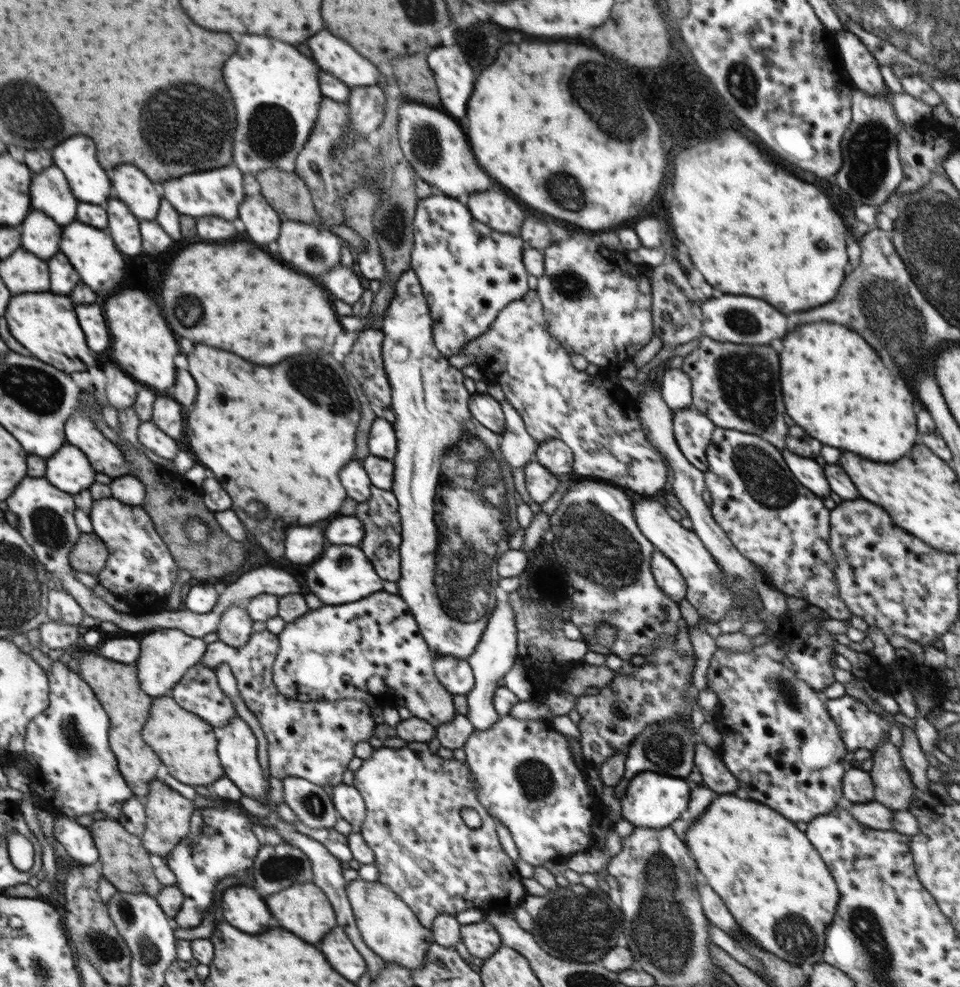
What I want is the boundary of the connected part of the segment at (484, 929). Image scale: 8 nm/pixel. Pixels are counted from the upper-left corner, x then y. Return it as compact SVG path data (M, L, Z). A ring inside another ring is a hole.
M486 920L460 925L460 934L468 952L482 960L494 955L503 944L499 932Z

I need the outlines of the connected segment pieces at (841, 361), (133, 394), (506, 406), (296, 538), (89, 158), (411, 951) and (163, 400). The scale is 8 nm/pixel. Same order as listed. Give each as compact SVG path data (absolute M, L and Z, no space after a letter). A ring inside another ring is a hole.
M812 322L812 324L802 324L796 326L792 332L786 334L786 338L782 340L784 348L780 352L780 384L782 384L782 394L784 394L784 404L786 404L786 414L800 426L804 428L810 436L814 436L816 440L820 440L822 444L830 444L842 450L850 450L862 458L870 458L874 462L894 462L898 458L902 458L912 446L914 440L918 436L916 432L916 414L914 414L914 396L910 394L908 386L904 384L902 378L896 378L888 372L888 368L882 364L882 360L878 358L878 354L850 328L834 324L834 322Z
M106 366L106 396L113 409L133 407L137 398L138 383L116 366Z
M506 400L501 402L501 410L505 416L505 431L501 434L500 450L502 458L514 472L534 460L539 442L528 433L522 417Z
M296 526L286 532L286 558L296 564L308 564L316 560L322 550L326 537L318 528Z
M70 138L70 142L62 142L52 156L54 164L66 170L66 178L70 178L70 186L74 186L74 194L78 194L82 202L102 204L110 198L112 184L96 160L96 146L90 138Z
M358 878L347 885L346 894L353 910L362 940L386 963L394 962L408 970L418 970L434 943L431 929L420 924L412 909L394 892L380 882L365 882Z
M160 395L153 409L151 418L163 431L177 440L184 432L184 416L180 404L175 402L170 396Z

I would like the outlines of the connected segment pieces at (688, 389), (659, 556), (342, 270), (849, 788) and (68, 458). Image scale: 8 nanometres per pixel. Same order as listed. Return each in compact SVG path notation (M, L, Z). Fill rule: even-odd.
M682 369L666 370L662 376L660 390L662 390L664 403L673 414L691 407L692 380Z
M659 551L652 552L650 570L652 570L658 586L670 599L679 603L683 598L686 598L685 578L667 556Z
M341 264L323 275L320 280L322 280L322 284L326 284L326 290L332 296L332 300L339 299L349 305L358 302L365 292L360 283L360 278L351 268L344 267Z
M850 764L843 777L843 802L868 803L874 798L875 785L871 775Z
M64 444L46 459L46 474L58 490L66 491L66 494L78 494L87 489L94 482L94 470L89 456L78 446Z

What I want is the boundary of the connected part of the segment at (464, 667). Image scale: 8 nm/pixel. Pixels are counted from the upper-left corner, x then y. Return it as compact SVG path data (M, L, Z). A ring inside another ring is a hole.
M435 654L433 658L436 677L450 693L466 696L472 691L476 680L467 659Z

